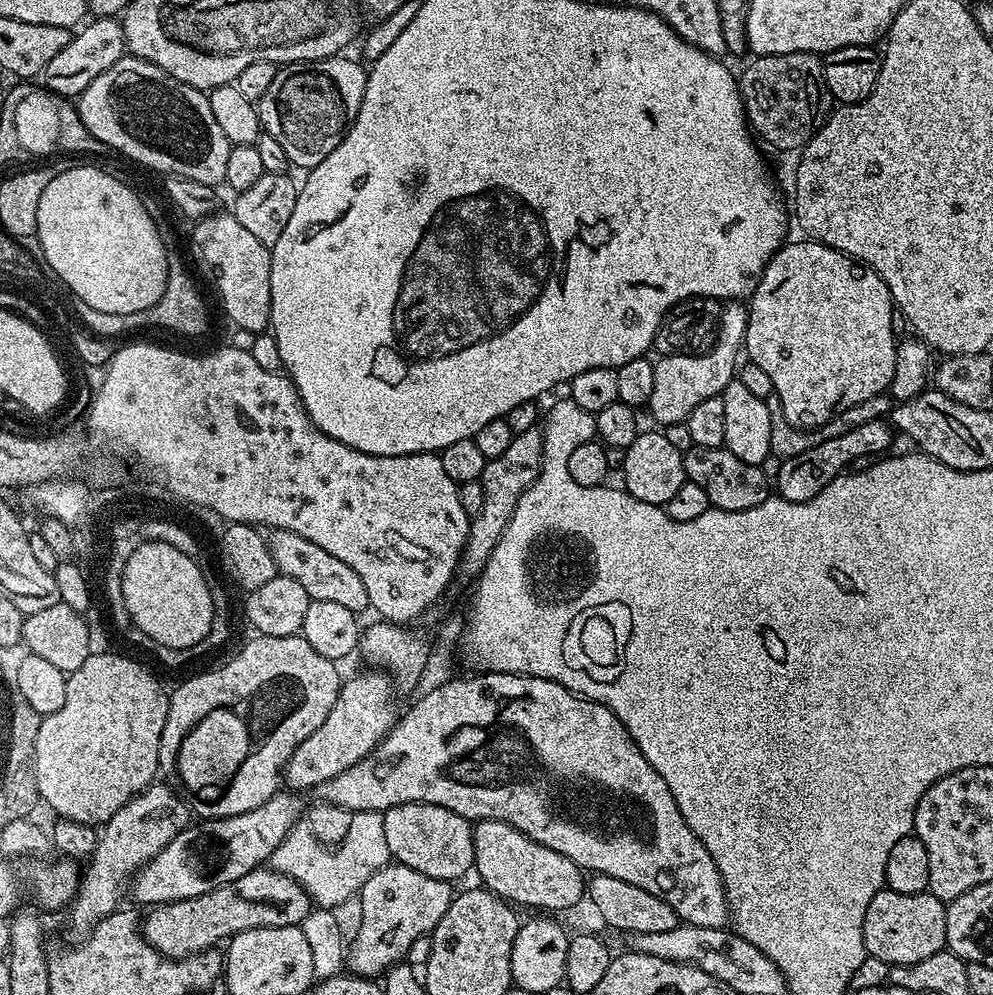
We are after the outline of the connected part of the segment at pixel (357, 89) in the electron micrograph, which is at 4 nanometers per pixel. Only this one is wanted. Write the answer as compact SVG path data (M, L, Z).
M341 54L327 56L325 60L297 60L295 64L277 67L274 82L270 82L266 94L262 94L258 101L260 127L270 134L270 138L275 138L281 144L282 150L286 150L289 165L296 167L297 164L303 170L318 166L318 162L322 162L322 158L326 158L330 150L340 145L353 116L358 114L362 98L366 94L368 73L359 59L347 60L346 57L347 55Z

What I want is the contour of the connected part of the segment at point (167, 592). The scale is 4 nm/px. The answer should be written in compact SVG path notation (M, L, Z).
M147 540L130 554L120 579L122 598L131 623L148 635L153 645L192 650L214 628L212 588L196 563L167 540Z

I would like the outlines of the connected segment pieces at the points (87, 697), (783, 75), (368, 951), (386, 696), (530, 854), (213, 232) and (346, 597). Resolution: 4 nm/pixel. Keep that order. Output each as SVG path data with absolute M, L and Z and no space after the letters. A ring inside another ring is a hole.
M93 651L92 655L86 658L86 662L82 662L82 666L78 666L78 670L67 673L67 678L66 702L62 702L61 708L54 710L54 714L43 717L40 721L38 742L34 746L34 762L32 763L34 774L38 782L41 801L45 805L48 803L56 811L57 817L89 826L103 826L114 813L122 810L122 806L126 806L126 802L130 802L132 796L137 796L139 792L157 779L160 766L160 739L162 738L162 730L166 726L170 696L166 688L164 692L163 686L138 661L131 660L128 656L119 656L116 652Z
M795 52L794 54L774 54L773 56L757 56L744 68L744 73L739 73L738 83L740 86L740 96L744 99L744 113L748 115L749 125L754 129L755 135L761 141L765 140L772 148L777 148L780 152L792 152L802 150L810 142L810 138L814 138L814 134L824 125L824 121L830 115L830 97L828 95L828 87L824 81L824 66L821 57L815 52Z
M389 862L370 874L358 893L360 925L346 952L347 971L354 976L380 978L387 969L401 963L407 957L410 946L438 926L452 901L452 888L449 881L430 878L410 866L395 862Z
M383 670L368 671L372 672L360 672L341 683L340 693L326 722L322 722L322 726L318 726L318 730L314 730L314 734L310 734L310 738L306 738L306 742L302 742L298 750L290 754L282 773L283 783L289 789L314 790L322 782L342 774L342 770L350 770L350 766L371 756L388 731L395 727L398 711L393 677Z
M482 820L473 827L474 838L474 865L475 875L480 875L479 883L495 896L501 896L503 900L513 905L525 904L532 910L548 910L544 908L572 908L586 896L586 876L574 861L558 854L558 850L550 850L538 842L534 842L526 834L522 834L514 826L510 826L501 820Z
M223 210L195 221L192 240L200 247L200 256L216 271L216 288L224 303L224 312L233 320L233 325L257 334L269 327L272 319L270 298L270 266L272 254L269 245L258 242L238 222L235 214L228 216Z
M273 528L267 533L268 553L276 563L277 573L294 578L301 586L306 586L306 594L312 600L339 602L346 610L360 614L363 608L369 607L366 586L362 586L362 578L346 566L334 554L326 554L322 546L314 546L310 538L302 538L302 534L294 534L285 528Z

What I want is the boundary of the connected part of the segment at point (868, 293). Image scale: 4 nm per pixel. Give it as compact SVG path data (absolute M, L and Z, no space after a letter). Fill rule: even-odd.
M803 239L796 240L793 244L791 242L781 244L780 249L772 255L770 262L765 266L763 274L760 275L760 281L757 282L756 289L746 304L748 321L746 322L742 348L745 353L748 351L747 359L757 363L773 383L773 393L780 399L782 414L786 414L786 422L790 422L790 426L795 428L818 430L827 420L839 416L850 406L858 406L858 402L866 402L866 398L874 398L891 389L898 336L897 333L892 333L892 312L894 316L892 295L886 282L882 282L878 273L868 265L852 259L851 256L820 243L819 240Z

